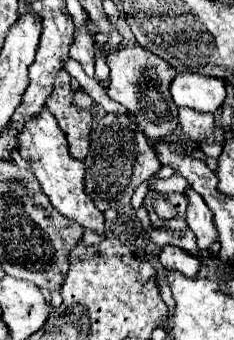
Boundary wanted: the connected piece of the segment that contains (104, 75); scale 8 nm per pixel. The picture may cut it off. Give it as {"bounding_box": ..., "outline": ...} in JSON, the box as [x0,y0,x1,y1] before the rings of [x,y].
{"bounding_box":[96,46,110,82],"outline":[[[96,46],[96,78],[98,78],[100,82],[108,82],[108,78],[110,78],[108,64],[106,64],[104,58],[100,58],[98,52],[100,52],[100,50],[98,50],[98,46]]]}

